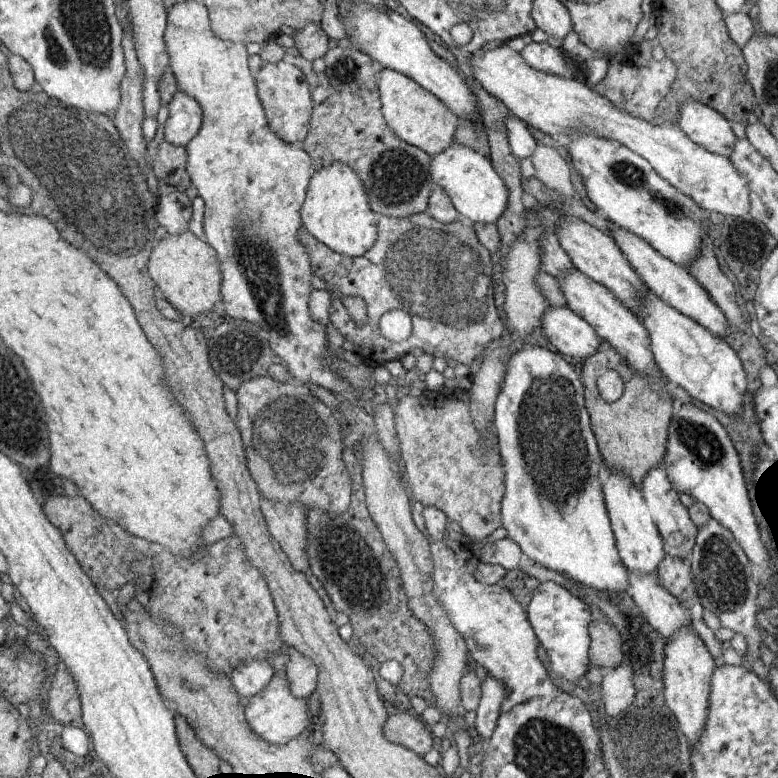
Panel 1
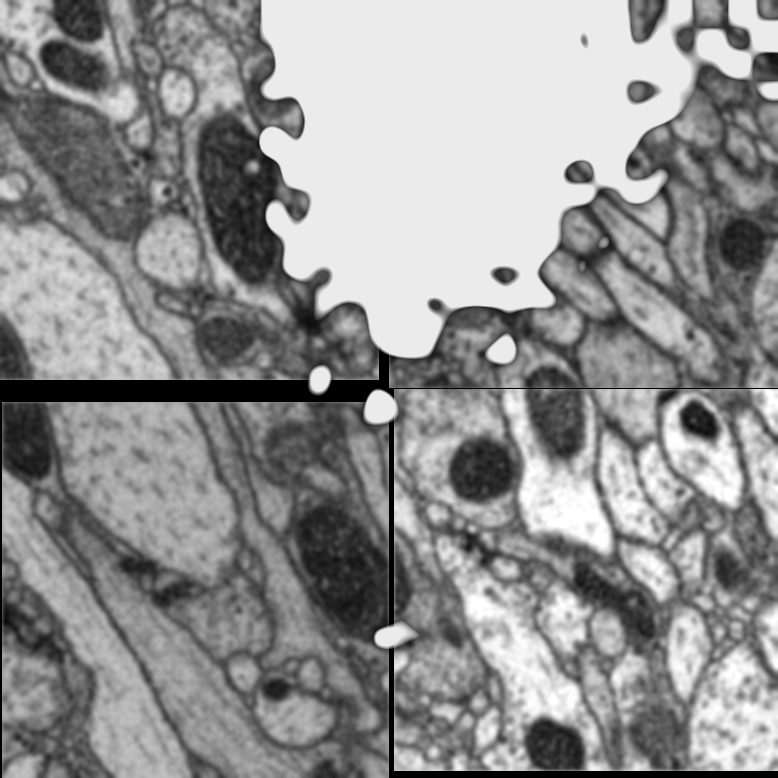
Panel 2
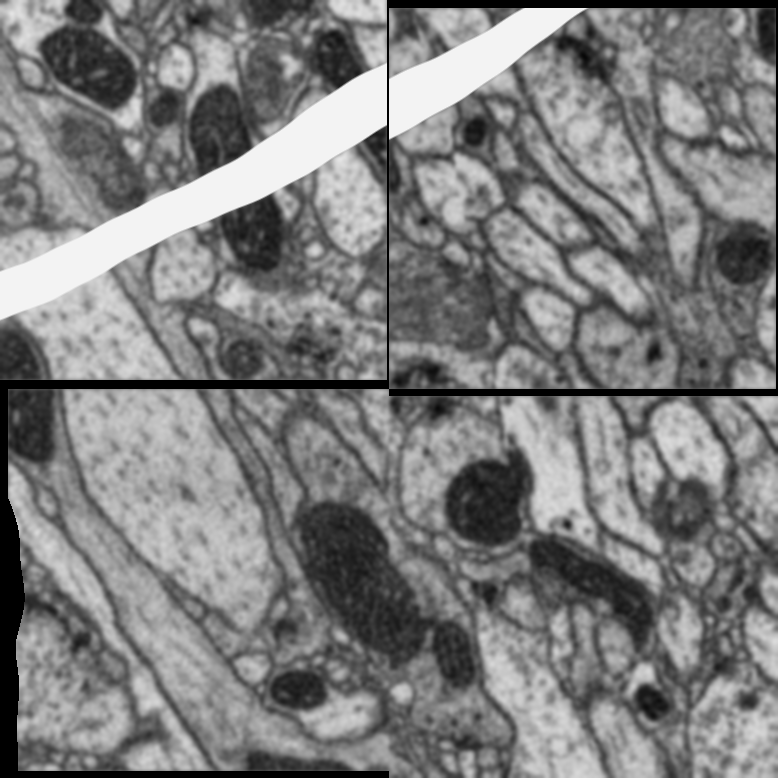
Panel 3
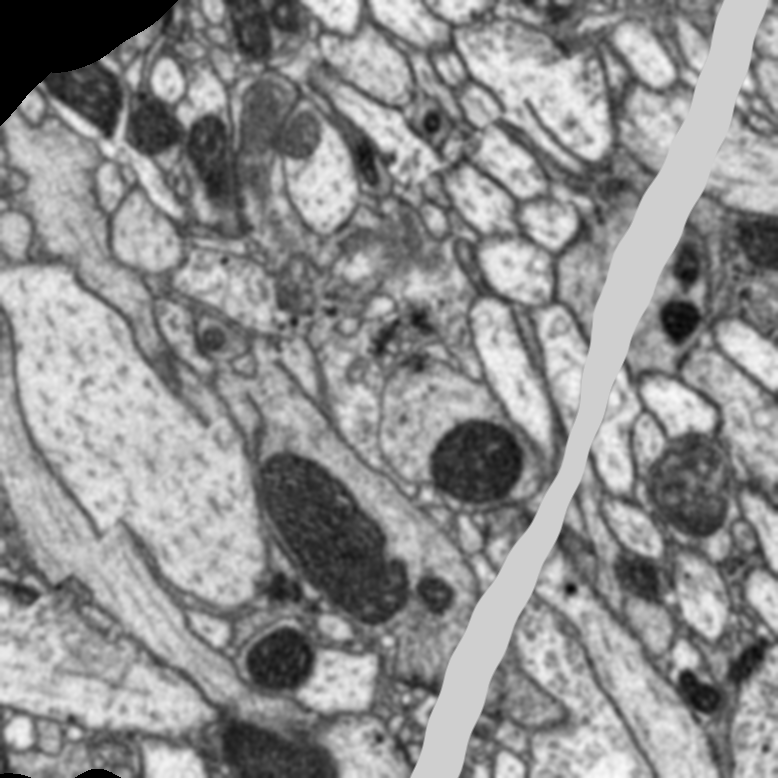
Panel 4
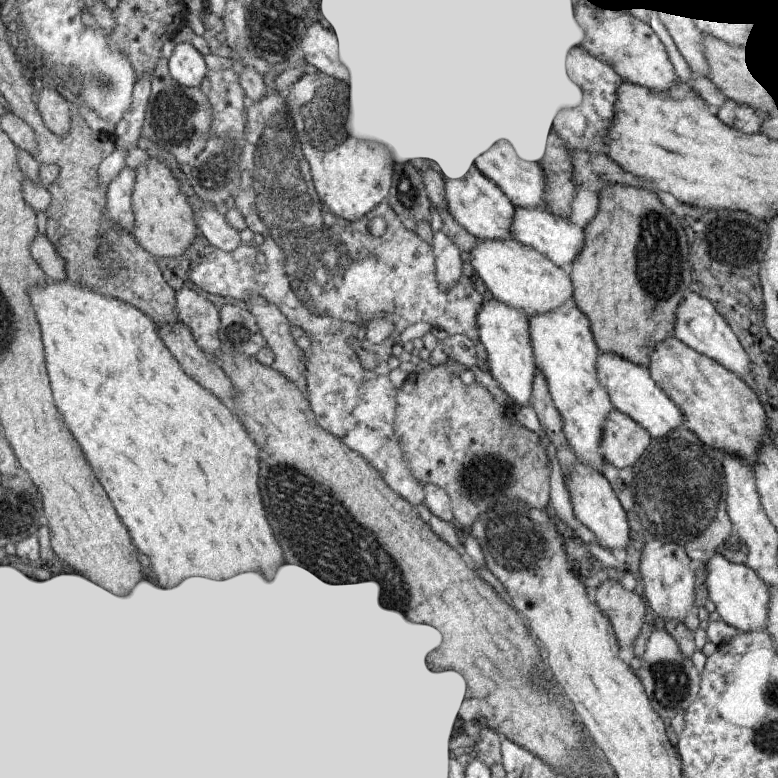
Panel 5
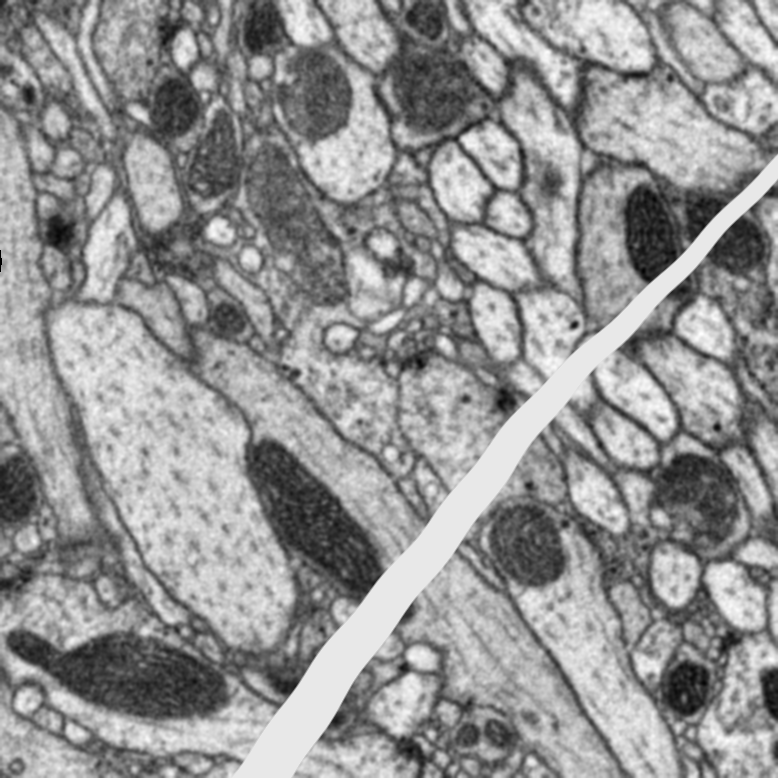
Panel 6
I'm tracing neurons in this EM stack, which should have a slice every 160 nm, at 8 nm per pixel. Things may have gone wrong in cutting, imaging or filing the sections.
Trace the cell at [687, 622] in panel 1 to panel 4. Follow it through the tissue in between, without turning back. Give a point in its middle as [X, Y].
[636, 531]

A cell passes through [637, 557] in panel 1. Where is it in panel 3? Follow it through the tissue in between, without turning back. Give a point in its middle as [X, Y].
[604, 438]

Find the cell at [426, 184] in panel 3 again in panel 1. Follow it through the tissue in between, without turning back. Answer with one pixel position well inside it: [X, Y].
[479, 193]

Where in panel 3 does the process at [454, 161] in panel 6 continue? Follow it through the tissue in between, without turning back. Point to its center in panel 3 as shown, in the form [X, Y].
[517, 244]

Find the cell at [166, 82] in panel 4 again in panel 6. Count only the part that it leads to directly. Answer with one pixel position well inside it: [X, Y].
[185, 49]

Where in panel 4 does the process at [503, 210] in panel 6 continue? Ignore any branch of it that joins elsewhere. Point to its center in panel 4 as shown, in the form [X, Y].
[551, 225]

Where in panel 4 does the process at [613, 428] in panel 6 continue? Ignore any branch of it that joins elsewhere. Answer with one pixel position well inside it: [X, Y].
[650, 446]

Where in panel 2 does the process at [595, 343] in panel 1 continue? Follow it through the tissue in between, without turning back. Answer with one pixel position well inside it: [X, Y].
[555, 321]

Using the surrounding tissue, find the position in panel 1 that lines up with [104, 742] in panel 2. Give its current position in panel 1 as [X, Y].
[103, 730]

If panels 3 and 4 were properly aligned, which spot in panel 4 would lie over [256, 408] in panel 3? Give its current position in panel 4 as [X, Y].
[211, 386]

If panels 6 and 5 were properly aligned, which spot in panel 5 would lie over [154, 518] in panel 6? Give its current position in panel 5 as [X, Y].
[167, 529]

